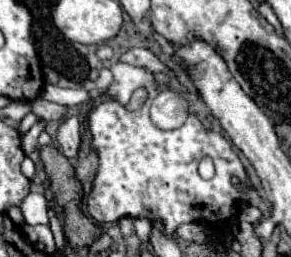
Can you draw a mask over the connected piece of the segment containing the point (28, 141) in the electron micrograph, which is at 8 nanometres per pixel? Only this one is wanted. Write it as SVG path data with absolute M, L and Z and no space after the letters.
M38 120L38 122L28 130L28 134L22 138L22 150L24 150L26 154L30 154L30 152L36 148L38 134L44 130L44 126L46 126L46 120Z

